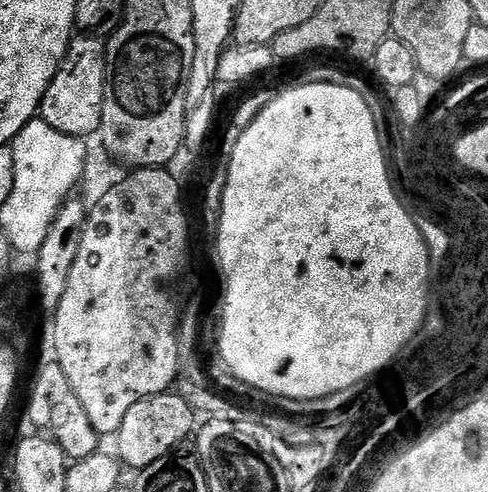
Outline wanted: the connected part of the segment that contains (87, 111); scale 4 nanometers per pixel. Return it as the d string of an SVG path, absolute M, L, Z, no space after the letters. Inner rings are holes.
M78 34L66 47L66 57L56 70L52 82L42 99L40 118L52 126L52 130L60 130L60 134L68 134L79 138L90 138L102 126L102 103L104 102L104 86L106 85L106 58L103 41L90 34Z

